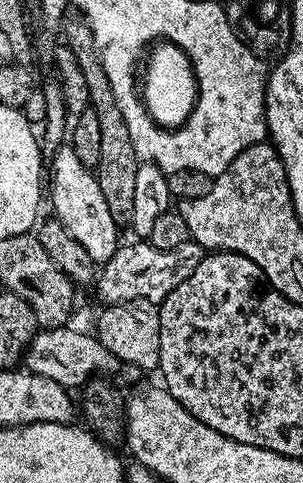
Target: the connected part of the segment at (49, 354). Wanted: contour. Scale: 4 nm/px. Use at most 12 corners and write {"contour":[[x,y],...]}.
{"contour":[[40,329],[27,372],[69,391],[118,368],[91,332]]}

